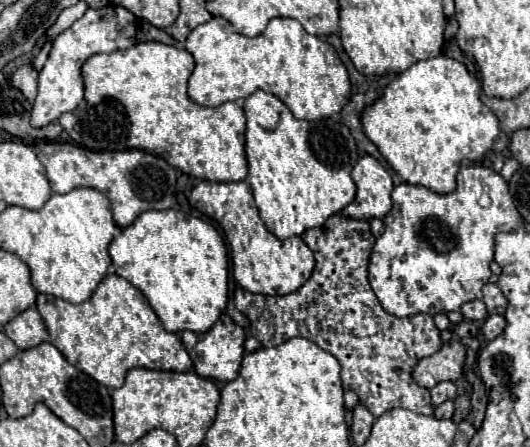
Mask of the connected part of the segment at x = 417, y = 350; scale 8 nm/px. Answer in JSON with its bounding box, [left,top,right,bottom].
[234,215,442,417]

